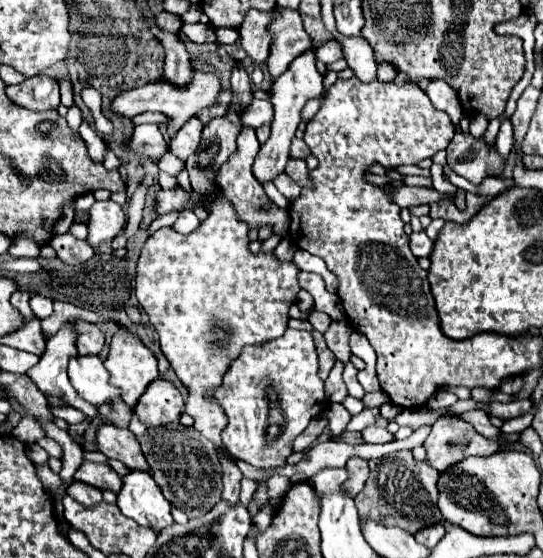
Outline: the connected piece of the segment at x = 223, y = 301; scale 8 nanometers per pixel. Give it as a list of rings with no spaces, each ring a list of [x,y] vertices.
[[[225,116],[211,118],[201,134],[201,142],[197,150],[187,158],[187,172],[191,178],[193,190],[207,196],[209,202],[209,218],[201,222],[197,230],[191,234],[177,234],[173,228],[159,228],[141,248],[139,260],[137,260],[137,278],[135,278],[135,292],[141,308],[149,314],[149,322],[155,326],[159,334],[159,344],[169,360],[171,368],[175,370],[177,378],[183,382],[183,386],[189,390],[187,396],[187,408],[185,412],[193,416],[195,424],[193,428],[209,438],[217,450],[221,450],[221,430],[225,428],[227,420],[223,414],[223,408],[219,404],[213,404],[205,400],[205,392],[211,392],[217,388],[223,380],[223,374],[227,372],[231,360],[235,360],[243,346],[247,344],[263,344],[273,338],[279,338],[287,330],[287,310],[297,300],[299,282],[297,274],[299,268],[293,262],[279,262],[273,252],[269,254],[251,254],[249,252],[249,228],[245,222],[237,220],[237,214],[225,198],[219,196],[219,192],[213,188],[213,170],[217,170],[223,162],[229,160],[229,156],[235,150],[237,130],[241,126],[233,126],[233,122],[225,122]]]

